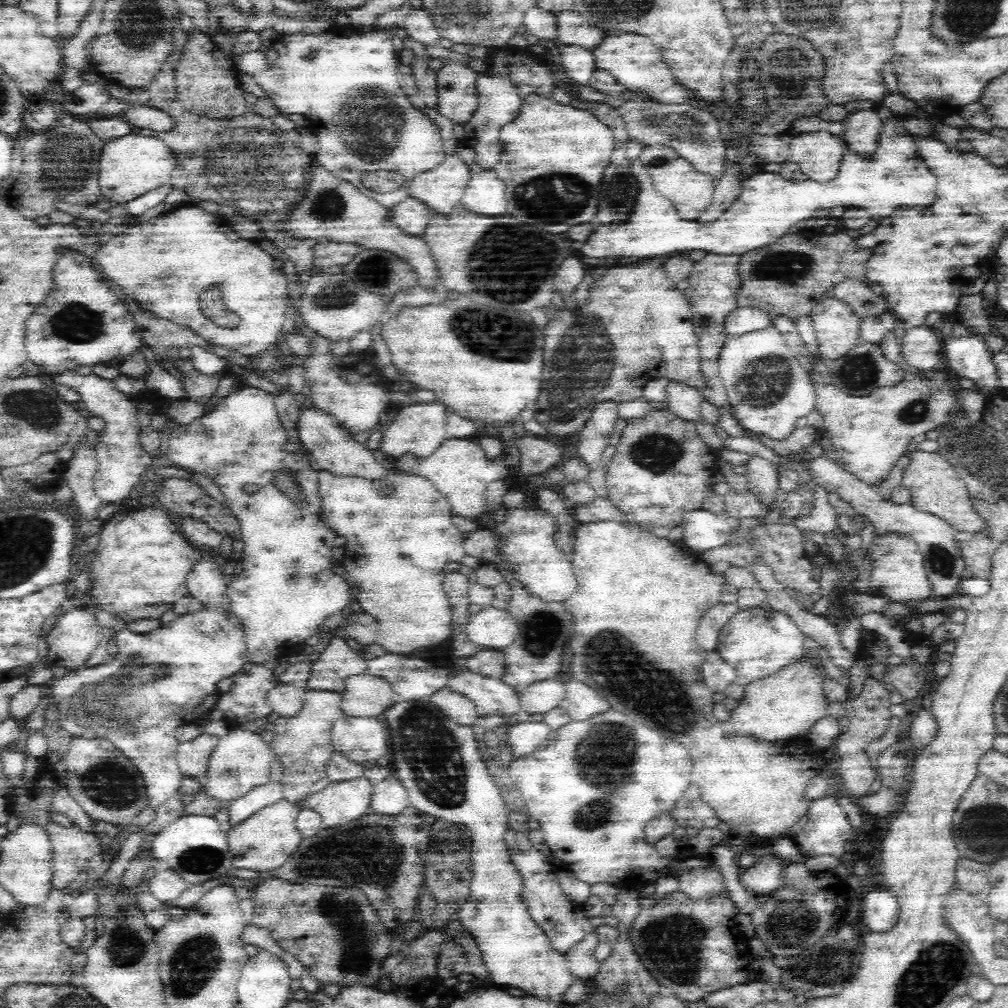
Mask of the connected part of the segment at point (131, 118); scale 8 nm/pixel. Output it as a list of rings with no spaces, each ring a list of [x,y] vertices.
[[[135,104],[123,117],[137,130],[149,128],[156,132],[167,133],[176,128],[175,117],[156,107]]]

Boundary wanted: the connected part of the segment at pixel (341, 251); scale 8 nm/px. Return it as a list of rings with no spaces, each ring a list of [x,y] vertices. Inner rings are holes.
[[[320,240],[314,247],[314,265],[318,268],[348,264],[364,247],[357,242]]]

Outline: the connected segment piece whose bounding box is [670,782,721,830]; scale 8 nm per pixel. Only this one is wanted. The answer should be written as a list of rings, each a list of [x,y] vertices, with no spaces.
[[[690,783],[678,803],[671,810],[671,817],[675,820],[675,826],[688,828],[714,828],[721,821],[715,810],[702,800],[699,788]]]

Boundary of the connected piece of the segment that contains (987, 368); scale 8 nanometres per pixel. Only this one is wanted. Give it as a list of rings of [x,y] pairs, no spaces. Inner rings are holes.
[[[954,332],[943,339],[948,368],[957,377],[973,380],[976,387],[991,391],[991,394],[1002,392],[999,387],[993,354],[988,351],[984,338],[976,334],[956,336]]]

